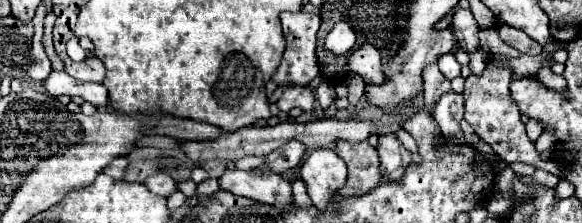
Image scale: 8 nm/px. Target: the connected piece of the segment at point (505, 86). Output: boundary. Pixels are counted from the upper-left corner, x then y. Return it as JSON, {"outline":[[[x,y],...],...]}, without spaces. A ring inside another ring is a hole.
{"outline":[[[487,65],[481,75],[469,75],[465,81],[465,121],[475,129],[475,133],[487,141],[493,151],[501,157],[505,157],[509,163],[513,161],[523,161],[531,163],[536,168],[543,169],[553,175],[562,176],[554,161],[546,162],[539,159],[539,153],[535,151],[535,145],[529,141],[525,133],[525,125],[521,123],[521,113],[519,107],[515,107],[511,95],[509,95],[509,85],[511,85],[511,75],[513,69],[509,65]]]}

